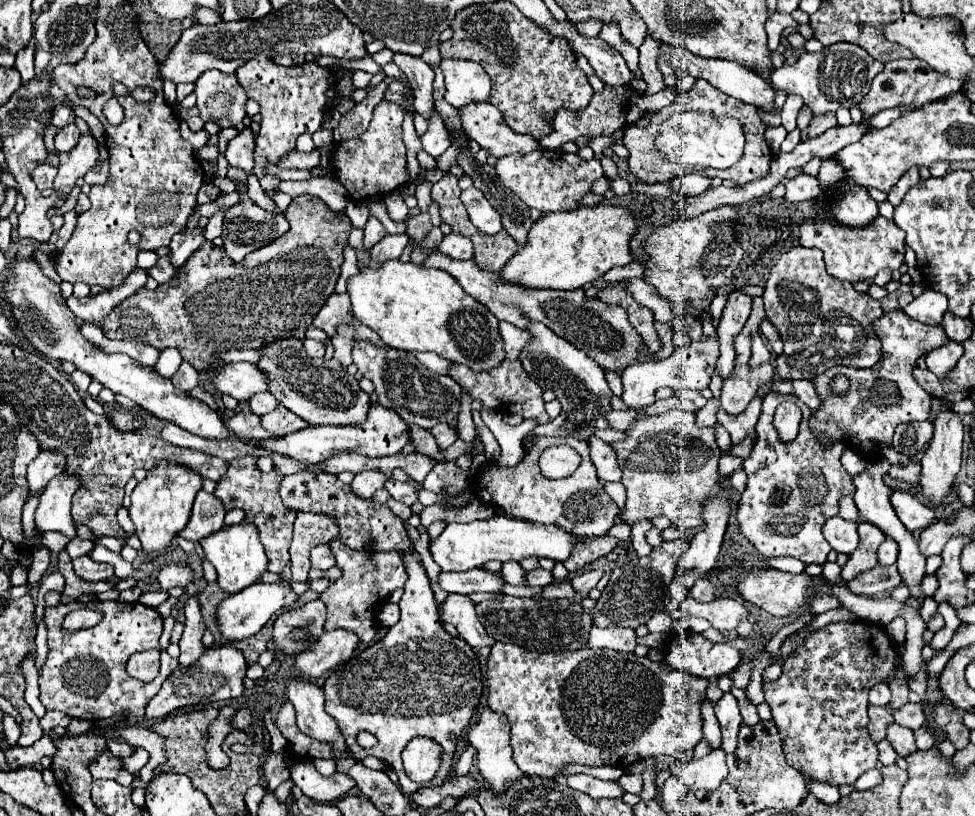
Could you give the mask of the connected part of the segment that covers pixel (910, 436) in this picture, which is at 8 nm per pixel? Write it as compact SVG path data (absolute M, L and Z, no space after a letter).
M920 421L920 423L906 423L898 425L894 433L892 447L898 453L904 453L912 459L920 457L920 453L926 449L934 433L934 425L930 421Z

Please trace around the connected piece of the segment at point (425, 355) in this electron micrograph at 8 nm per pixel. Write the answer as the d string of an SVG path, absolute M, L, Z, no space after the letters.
M417 352L412 353L428 370L438 374L444 375L448 371L451 362L440 357L434 352Z

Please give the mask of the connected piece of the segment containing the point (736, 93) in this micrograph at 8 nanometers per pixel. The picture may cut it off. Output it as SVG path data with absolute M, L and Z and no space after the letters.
M662 45L662 49L670 51L670 63L674 69L678 71L684 71L684 73L690 73L692 77L702 77L706 81L710 81L716 89L720 89L722 93L730 95L730 97L736 97L744 103L752 103L756 107L762 107L770 113L774 113L774 97L776 97L776 91L772 89L772 85L768 81L764 81L758 73L754 73L752 69L746 69L744 65L736 63L736 61L726 61L726 59L704 59L704 57L696 57L694 53L690 53L688 49L680 49L680 47L674 47L674 45Z

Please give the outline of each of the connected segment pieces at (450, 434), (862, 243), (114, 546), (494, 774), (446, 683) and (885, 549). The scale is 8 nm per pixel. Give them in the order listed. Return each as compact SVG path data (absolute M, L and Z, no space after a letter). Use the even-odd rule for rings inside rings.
M438 423L430 432L436 439L440 451L447 449L458 438L456 430L450 428L447 423Z
M814 217L800 225L800 245L802 247L818 247L824 251L826 269L844 281L856 283L860 279L872 279L880 269L898 271L904 263L904 231L884 217L874 219L870 227L860 229L844 229L842 225L830 225L828 221Z
M134 525L131 530L124 530L126 531L126 538L124 539L116 539L116 538L107 538L107 537L97 537L95 541L93 541L93 544L96 545L102 545L108 549L110 549L113 552L119 553L121 549L123 548L124 541L127 539L128 536L132 535L135 530Z
M484 707L478 721L470 727L468 731L468 741L470 745L478 751L476 759L478 759L478 769L480 775L484 777L484 781L490 785L492 791L496 793L504 793L508 789L510 783L518 781L524 777L524 773L518 769L518 765L514 765L512 761L512 747L510 747L510 725L506 721L504 715L498 715L494 711L490 711L490 707Z
M416 555L406 557L406 571L408 581L398 603L400 621L392 625L380 641L338 667L330 677L338 677L342 681L326 681L324 695L326 713L336 719L352 755L360 761L368 755L376 755L398 773L402 791L412 795L422 787L440 787L446 781L454 763L458 739L472 725L484 687L476 651L442 627L428 575ZM362 729L378 737L376 747L362 749L356 743L356 735ZM416 735L432 737L444 749L442 767L428 785L410 781L410 777L402 771L400 753Z
M888 537L878 549L878 563L880 565L894 565L896 557L898 557L898 545L894 545L894 541L890 541L890 537Z

